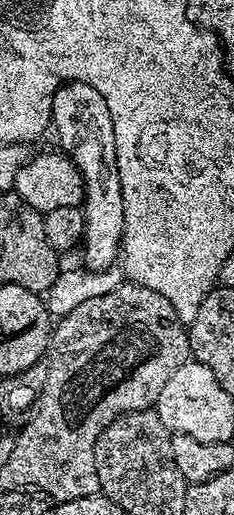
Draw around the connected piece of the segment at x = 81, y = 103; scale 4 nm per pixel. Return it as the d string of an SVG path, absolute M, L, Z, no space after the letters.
M63 82L53 93L53 117L51 119L52 133L57 133L57 142L66 158L72 160L81 173L85 185L85 237L83 251L85 250L84 265L91 270L103 270L118 261L121 252L121 237L123 236L123 192L119 184L117 171L117 134L113 131L111 112L107 112L107 103L103 96L91 88L91 84L82 82Z

